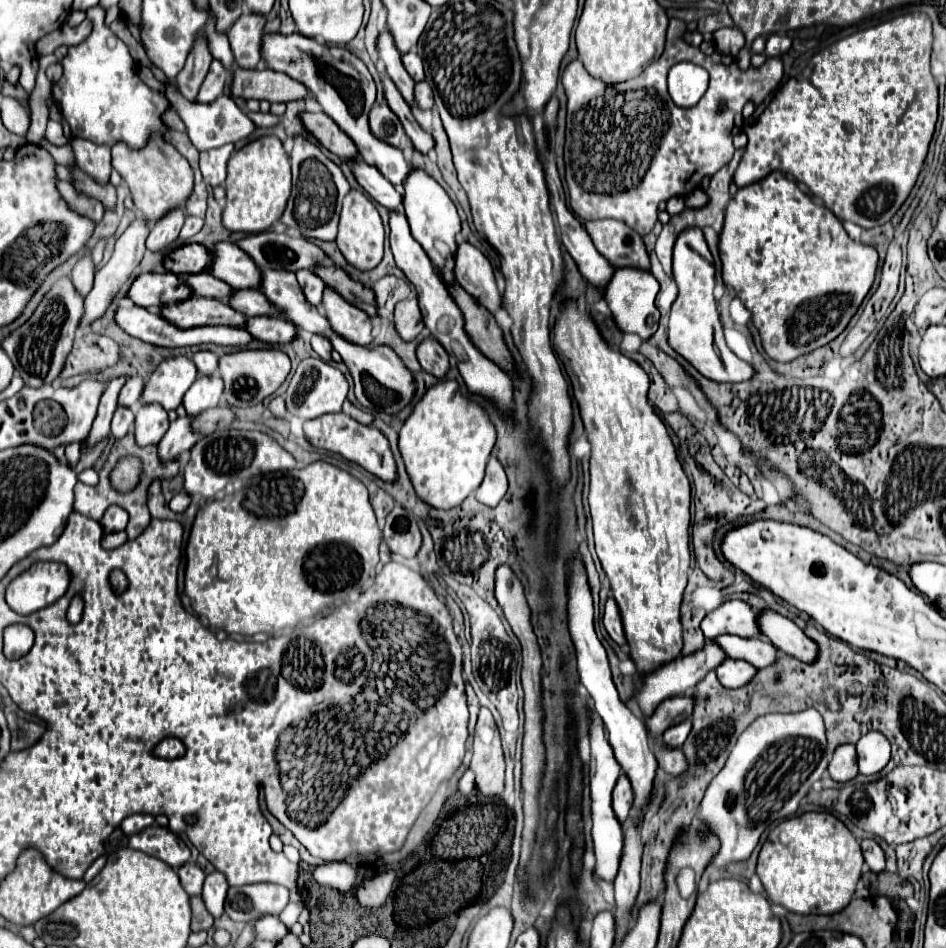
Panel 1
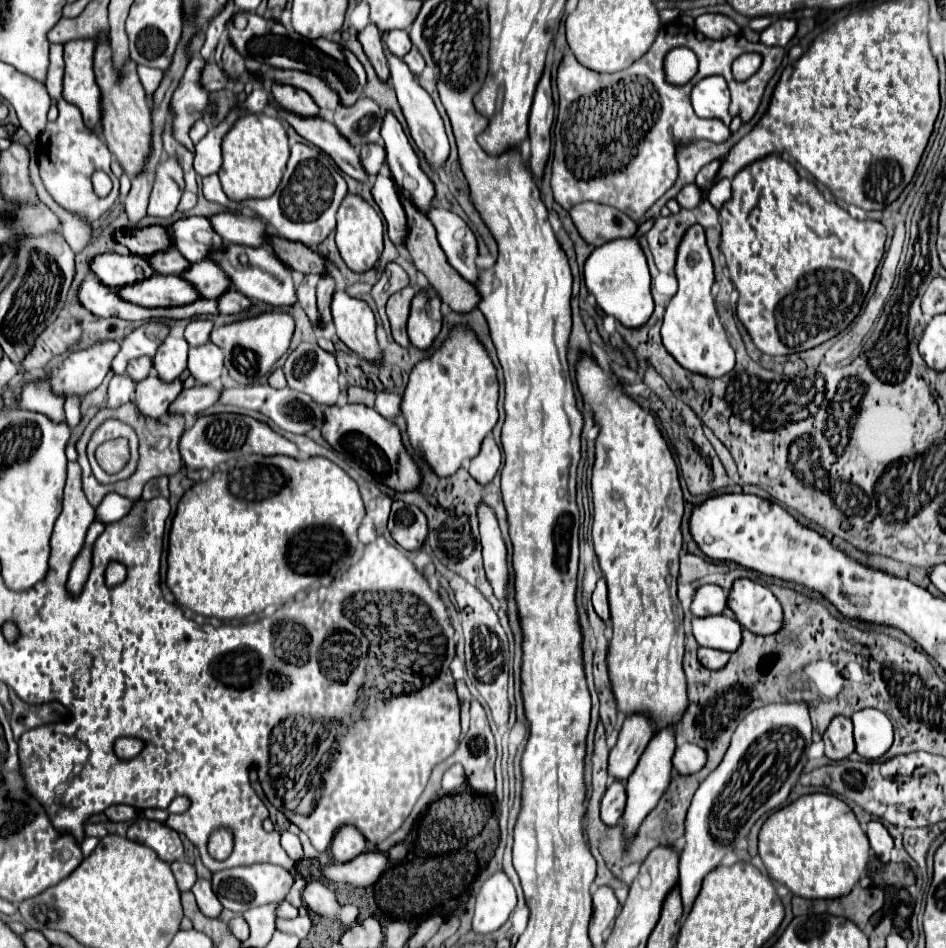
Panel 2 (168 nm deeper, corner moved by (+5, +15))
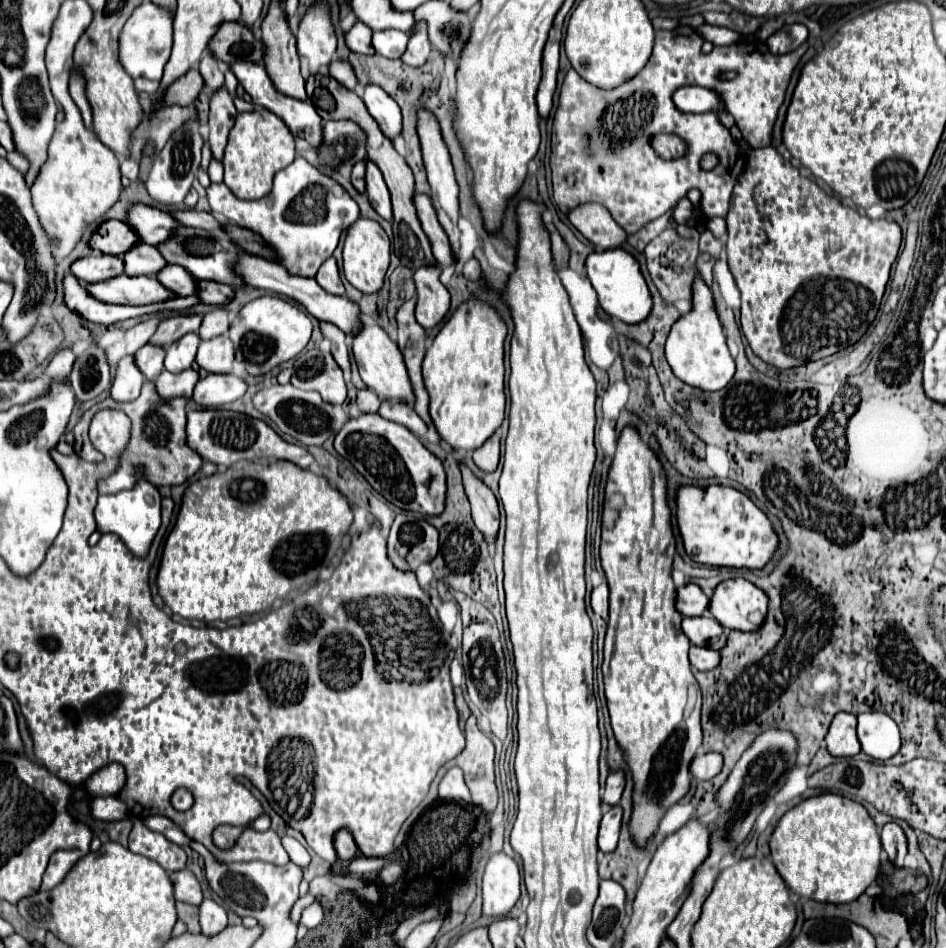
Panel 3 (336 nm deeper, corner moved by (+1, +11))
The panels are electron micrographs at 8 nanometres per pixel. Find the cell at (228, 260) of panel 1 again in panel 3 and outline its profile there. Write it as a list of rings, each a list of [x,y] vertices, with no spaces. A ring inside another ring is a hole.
[[[131,204],[127,208],[125,222],[133,228],[133,232],[137,232],[137,238],[141,242],[153,246],[167,240],[171,236],[171,230],[179,226],[167,212],[161,212],[159,208],[147,204]]]

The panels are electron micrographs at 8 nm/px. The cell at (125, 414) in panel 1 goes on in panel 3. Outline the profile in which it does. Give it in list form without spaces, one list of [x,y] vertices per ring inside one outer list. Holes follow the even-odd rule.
[[[125,356],[117,364],[117,372],[115,372],[113,384],[111,384],[111,398],[117,400],[117,402],[135,400],[139,396],[139,392],[141,392],[143,382],[145,382],[145,376],[137,368],[133,356]]]

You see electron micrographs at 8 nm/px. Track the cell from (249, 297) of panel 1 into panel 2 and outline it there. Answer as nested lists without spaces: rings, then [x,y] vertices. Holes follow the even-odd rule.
[[[209,260],[191,264],[191,268],[183,272],[183,278],[189,280],[199,290],[199,294],[209,300],[217,300],[221,292],[229,292],[231,288],[229,276],[225,276],[225,272],[221,272],[221,268]]]

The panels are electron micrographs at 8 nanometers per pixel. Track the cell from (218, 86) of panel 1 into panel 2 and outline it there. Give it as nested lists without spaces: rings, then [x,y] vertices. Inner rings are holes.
[[[197,56],[189,62],[189,68],[185,70],[185,76],[181,78],[181,84],[177,86],[171,104],[175,110],[173,118],[173,134],[175,138],[185,144],[193,152],[193,142],[187,136],[191,124],[203,116],[205,106],[209,102],[209,94],[205,88],[201,88],[201,68],[205,68],[207,60]]]

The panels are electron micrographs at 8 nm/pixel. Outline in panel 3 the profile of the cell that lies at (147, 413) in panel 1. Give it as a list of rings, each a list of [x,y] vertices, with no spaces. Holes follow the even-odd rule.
[[[187,368],[185,372],[179,372],[179,374],[171,374],[163,370],[161,376],[155,380],[155,384],[157,384],[157,392],[163,398],[175,398],[175,396],[191,398],[197,380],[199,380],[199,374],[193,368]]]

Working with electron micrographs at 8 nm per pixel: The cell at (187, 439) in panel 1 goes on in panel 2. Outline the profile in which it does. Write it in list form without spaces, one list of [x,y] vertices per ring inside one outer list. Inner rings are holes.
[[[193,386],[189,390],[183,390],[177,400],[173,400],[173,404],[169,406],[169,414],[203,414],[208,408],[213,406],[219,398],[219,390],[215,390],[213,386]]]

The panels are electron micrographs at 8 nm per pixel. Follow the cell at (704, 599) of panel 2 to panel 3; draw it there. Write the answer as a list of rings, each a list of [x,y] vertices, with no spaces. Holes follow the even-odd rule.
[[[685,584],[683,588],[677,588],[675,604],[683,616],[701,616],[709,606],[709,598],[697,584]]]

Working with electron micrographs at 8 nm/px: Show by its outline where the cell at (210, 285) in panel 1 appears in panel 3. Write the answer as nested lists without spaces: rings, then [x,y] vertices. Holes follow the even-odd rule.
[[[145,242],[129,248],[121,258],[125,260],[125,274],[129,276],[155,276],[167,264],[155,246]]]

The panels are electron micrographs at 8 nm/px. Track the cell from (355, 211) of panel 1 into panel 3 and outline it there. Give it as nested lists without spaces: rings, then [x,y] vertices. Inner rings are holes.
[[[359,218],[355,224],[349,226],[343,246],[343,272],[347,282],[353,284],[363,294],[379,292],[389,268],[389,254],[391,254],[391,246],[385,230],[375,220]]]

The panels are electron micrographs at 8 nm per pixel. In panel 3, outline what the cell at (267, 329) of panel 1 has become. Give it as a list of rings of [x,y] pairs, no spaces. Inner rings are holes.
[[[199,280],[197,284],[201,284],[201,292],[197,292],[197,296],[205,304],[221,306],[233,298],[233,290],[229,288],[229,284],[217,284],[213,280]]]

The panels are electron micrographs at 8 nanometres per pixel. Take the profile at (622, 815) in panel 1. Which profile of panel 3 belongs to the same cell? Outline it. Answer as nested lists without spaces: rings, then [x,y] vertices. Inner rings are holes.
[[[613,806],[607,814],[603,814],[601,828],[599,828],[599,838],[597,838],[599,852],[607,854],[607,852],[615,850],[617,838],[619,838],[619,828],[621,828],[621,816],[623,816],[621,806]]]

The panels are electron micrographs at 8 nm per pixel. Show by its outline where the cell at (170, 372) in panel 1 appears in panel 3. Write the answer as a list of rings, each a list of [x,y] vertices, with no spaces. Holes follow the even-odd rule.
[[[197,332],[185,334],[183,338],[175,340],[173,344],[167,346],[167,358],[165,358],[165,368],[169,372],[181,372],[185,368],[191,368],[195,362],[197,348],[201,344],[201,338]]]

